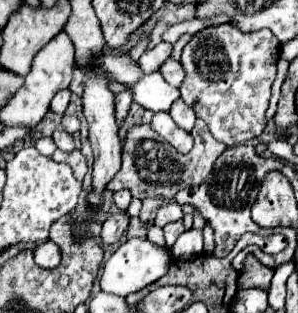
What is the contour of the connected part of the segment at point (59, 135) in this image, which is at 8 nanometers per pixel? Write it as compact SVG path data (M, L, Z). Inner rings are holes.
M62 125L56 127L52 139L54 139L54 143L58 145L58 149L62 149L62 151L66 151L66 153L70 153L70 151L74 149L74 139L72 139L72 135L70 135Z

